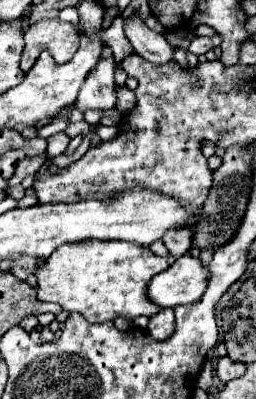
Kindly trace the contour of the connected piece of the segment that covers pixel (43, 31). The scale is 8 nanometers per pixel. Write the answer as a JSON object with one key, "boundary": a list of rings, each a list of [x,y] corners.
{"boundary":[[[57,18],[31,24],[23,32],[23,38],[25,38],[25,46],[19,64],[23,72],[27,72],[35,64],[41,50],[49,50],[49,54],[57,64],[65,64],[73,58],[73,54],[79,48],[77,28],[69,22],[59,22]]]}

